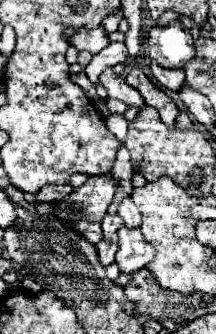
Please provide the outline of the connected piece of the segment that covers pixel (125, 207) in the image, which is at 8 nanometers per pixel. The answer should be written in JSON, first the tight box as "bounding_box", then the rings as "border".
{"bounding_box":[117,197,141,227],"border":[[[125,197],[119,207],[117,207],[117,215],[123,219],[125,227],[139,227],[141,225],[141,215],[139,209],[135,207],[135,203],[131,203],[131,197]]]}

